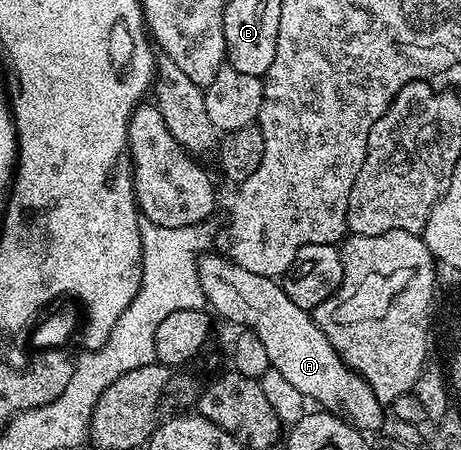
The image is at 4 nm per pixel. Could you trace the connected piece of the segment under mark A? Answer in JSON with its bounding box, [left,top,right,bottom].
[197,254,386,434]

